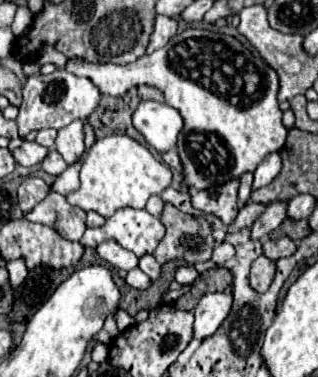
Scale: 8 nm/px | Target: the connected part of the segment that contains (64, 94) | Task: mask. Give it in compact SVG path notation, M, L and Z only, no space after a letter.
M54 70L52 74L40 74L28 78L24 90L22 90L22 104L20 112L16 116L20 138L24 138L30 130L42 130L42 128L64 128L72 120L86 120L94 108L100 102L100 90L88 80L80 78L76 74L70 74L66 70Z

